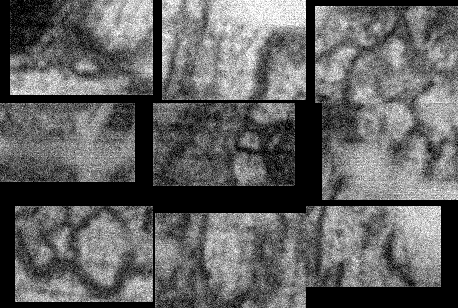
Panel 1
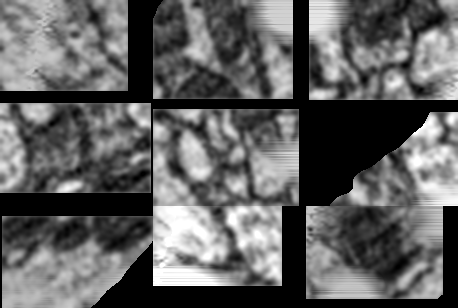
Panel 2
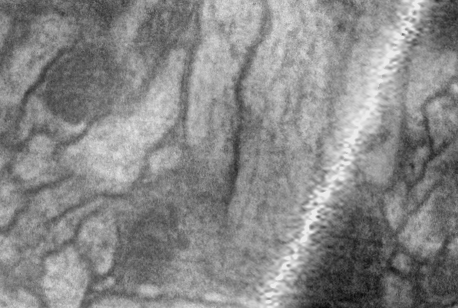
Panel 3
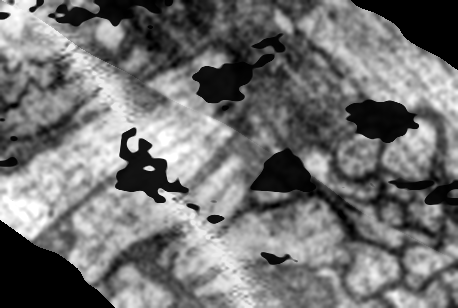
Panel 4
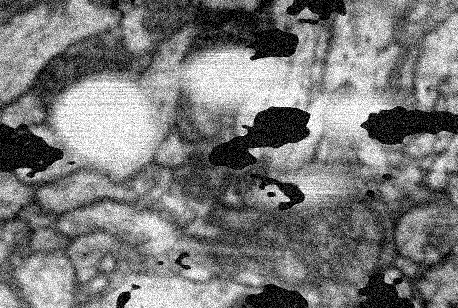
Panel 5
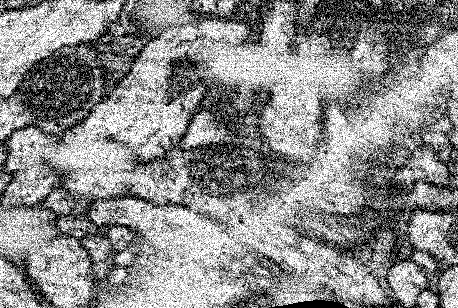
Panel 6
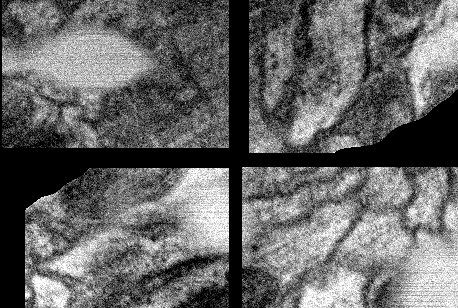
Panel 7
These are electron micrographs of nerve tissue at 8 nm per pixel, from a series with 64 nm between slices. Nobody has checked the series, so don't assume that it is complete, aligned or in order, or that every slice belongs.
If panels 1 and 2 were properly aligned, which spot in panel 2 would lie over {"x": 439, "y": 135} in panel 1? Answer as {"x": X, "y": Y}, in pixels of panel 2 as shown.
{"x": 196, "y": 119}

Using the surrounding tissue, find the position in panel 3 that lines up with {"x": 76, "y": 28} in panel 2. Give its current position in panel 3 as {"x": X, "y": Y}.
{"x": 316, "y": 109}

